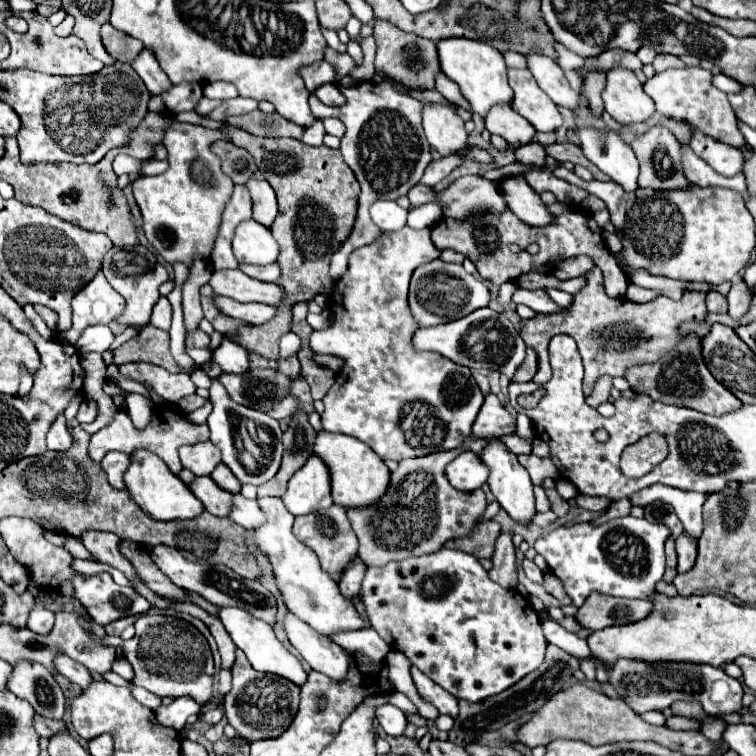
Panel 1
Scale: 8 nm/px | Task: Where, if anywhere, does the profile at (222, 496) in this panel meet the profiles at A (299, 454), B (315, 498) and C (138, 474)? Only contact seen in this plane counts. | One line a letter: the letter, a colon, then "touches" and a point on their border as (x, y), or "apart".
A: apart
B: apart
C: touches (197, 497)

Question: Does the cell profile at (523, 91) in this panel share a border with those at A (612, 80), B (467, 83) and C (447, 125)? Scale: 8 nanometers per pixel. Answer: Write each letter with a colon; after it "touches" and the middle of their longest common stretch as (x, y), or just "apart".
A: apart
B: touches (510, 87)
C: apart

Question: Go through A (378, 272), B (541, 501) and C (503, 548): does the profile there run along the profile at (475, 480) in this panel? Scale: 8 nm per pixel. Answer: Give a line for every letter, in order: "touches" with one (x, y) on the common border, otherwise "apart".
A: touches (473, 451)
B: apart
C: apart

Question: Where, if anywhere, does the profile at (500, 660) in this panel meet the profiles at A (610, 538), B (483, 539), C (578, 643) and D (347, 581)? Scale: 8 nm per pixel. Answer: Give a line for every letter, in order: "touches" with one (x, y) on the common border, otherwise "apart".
A: apart
B: touches (461, 551)
C: touches (541, 628)
D: touches (361, 581)

